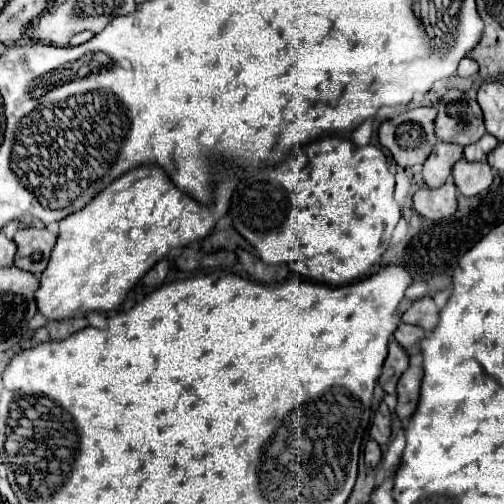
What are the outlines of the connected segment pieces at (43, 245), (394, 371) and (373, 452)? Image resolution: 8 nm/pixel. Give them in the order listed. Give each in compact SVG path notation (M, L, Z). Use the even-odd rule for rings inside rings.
M24 228L16 232L14 242L18 246L14 266L40 276L50 260L50 252L56 244L56 234L46 228Z
M392 340L388 344L388 358L384 360L384 368L382 368L382 376L378 378L378 384L382 386L384 392L392 394L396 392L396 382L402 376L402 372L408 368L408 356L406 352L400 348L400 344L396 340Z
M368 440L366 442L366 448L364 448L364 462L366 462L366 466L370 466L370 468L378 466L380 464L380 458L382 458L380 446L374 440Z

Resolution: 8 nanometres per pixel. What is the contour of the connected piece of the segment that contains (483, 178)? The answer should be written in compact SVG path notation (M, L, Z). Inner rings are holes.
M462 158L452 170L452 178L462 196L476 196L478 192L484 192L492 184L494 172L484 160L468 162Z

